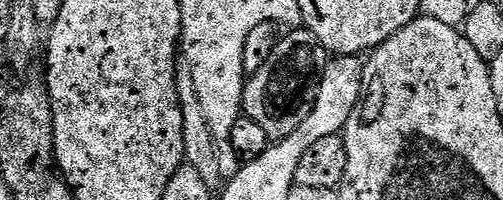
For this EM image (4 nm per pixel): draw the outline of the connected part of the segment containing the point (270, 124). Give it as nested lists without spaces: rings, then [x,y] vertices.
[[[296,27],[285,33],[288,34],[269,51],[260,70],[247,78],[244,87],[243,116],[254,119],[272,143],[294,135],[294,131],[302,127],[318,99],[320,80],[330,60],[329,53],[309,29]]]

